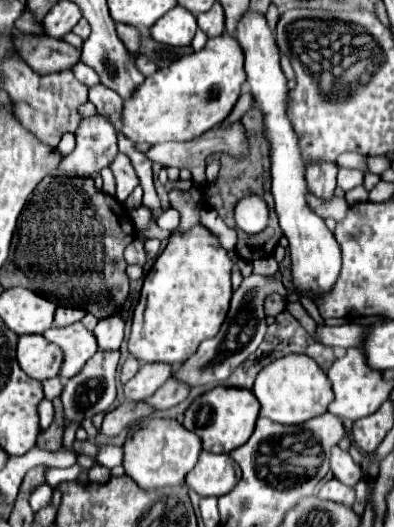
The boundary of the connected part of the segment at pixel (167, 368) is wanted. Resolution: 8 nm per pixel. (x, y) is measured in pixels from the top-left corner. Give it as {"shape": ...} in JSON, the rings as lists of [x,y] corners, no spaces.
{"shape":[[[144,363],[138,373],[124,385],[124,393],[128,401],[144,401],[156,393],[160,385],[166,383],[170,373],[174,371],[172,365],[162,363]]]}

